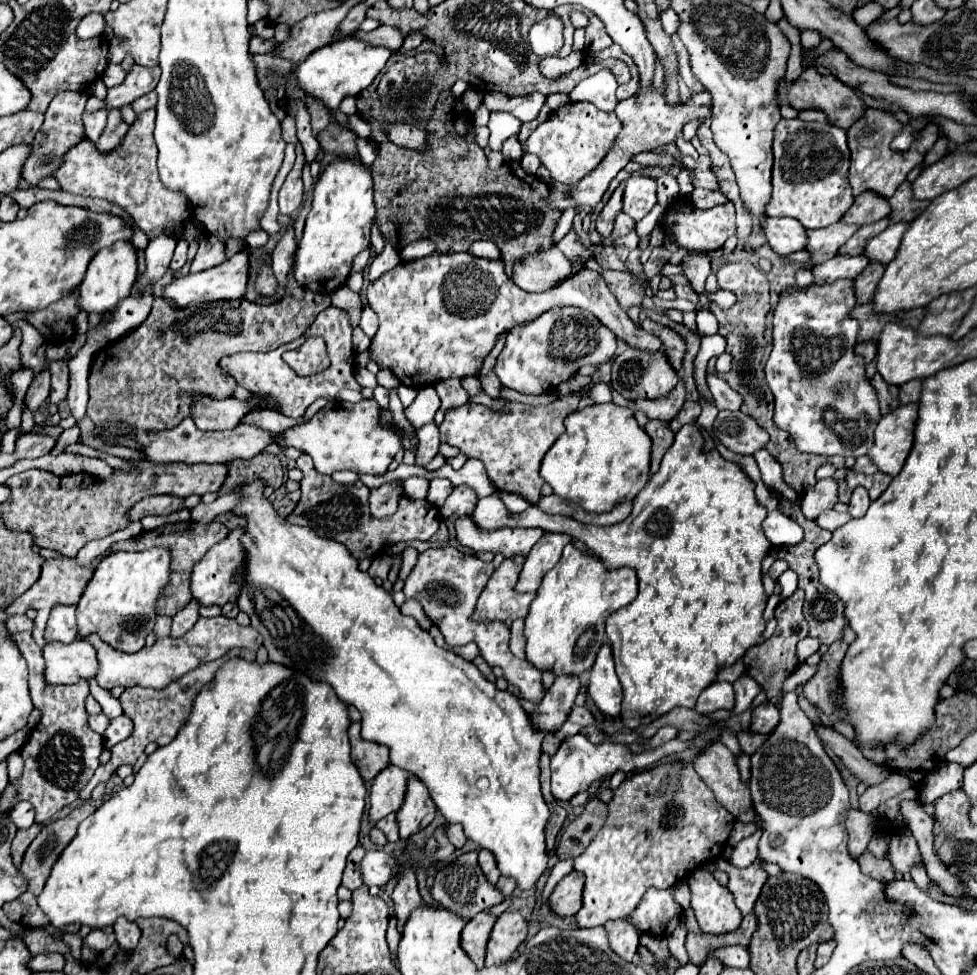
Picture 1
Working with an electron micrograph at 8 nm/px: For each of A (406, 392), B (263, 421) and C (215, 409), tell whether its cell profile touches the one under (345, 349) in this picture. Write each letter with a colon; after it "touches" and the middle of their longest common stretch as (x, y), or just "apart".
A: apart
B: touches (286, 415)
C: touches (259, 396)

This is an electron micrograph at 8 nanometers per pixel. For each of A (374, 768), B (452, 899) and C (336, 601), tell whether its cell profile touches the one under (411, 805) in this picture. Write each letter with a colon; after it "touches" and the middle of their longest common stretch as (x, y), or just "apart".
A: apart
B: apart
C: touches (426, 789)

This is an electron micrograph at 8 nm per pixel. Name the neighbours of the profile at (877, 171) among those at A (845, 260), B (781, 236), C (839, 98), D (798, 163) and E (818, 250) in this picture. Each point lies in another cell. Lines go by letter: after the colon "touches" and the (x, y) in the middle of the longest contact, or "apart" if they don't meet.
A: apart
B: apart
C: touches (856, 119)
D: touches (849, 164)
E: apart

